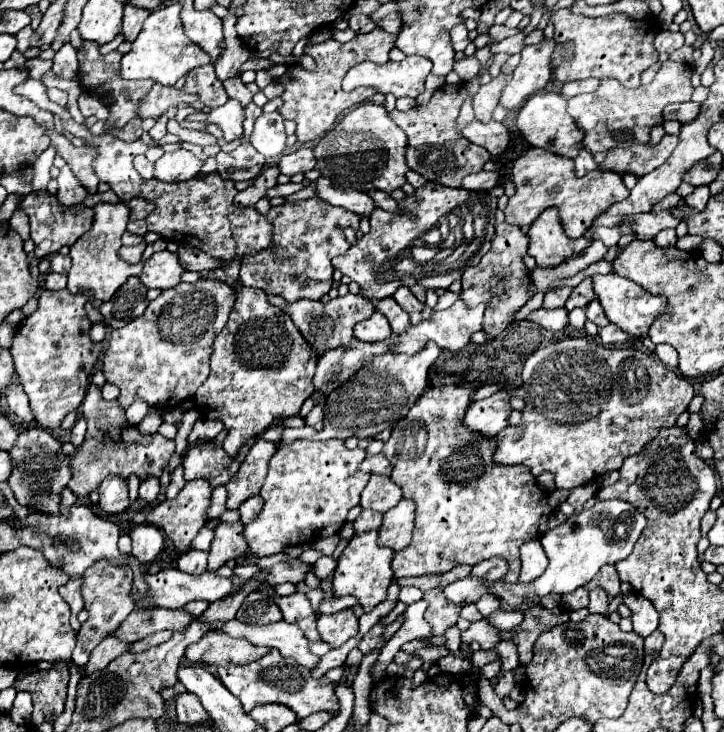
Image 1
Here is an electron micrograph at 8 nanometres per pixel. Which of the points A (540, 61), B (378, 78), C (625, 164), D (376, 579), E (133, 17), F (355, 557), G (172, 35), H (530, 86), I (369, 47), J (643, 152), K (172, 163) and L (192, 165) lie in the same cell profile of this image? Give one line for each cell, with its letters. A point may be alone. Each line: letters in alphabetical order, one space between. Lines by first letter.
A H
B
C J
D F
E
G
I
K L

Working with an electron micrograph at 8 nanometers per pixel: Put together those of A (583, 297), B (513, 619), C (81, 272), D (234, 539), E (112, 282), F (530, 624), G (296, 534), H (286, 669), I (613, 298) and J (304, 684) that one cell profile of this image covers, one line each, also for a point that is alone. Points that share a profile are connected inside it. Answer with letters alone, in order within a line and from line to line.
A
B
C E
D
F
G
H J
I

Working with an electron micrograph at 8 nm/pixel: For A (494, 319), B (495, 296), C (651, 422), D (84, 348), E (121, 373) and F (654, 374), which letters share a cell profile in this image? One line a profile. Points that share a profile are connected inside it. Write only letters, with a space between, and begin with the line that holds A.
A B
C F
D
E

